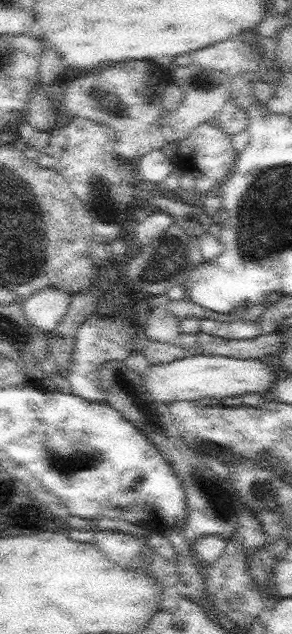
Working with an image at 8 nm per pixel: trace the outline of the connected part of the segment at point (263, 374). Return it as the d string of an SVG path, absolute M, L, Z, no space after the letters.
M195 352L188 353L181 360L169 364L151 365L151 369L141 377L147 392L159 400L178 404L183 400L201 400L201 398L222 398L243 396L245 393L261 393L269 396L271 385L275 383L275 368L263 359L241 360L229 356L205 356Z

